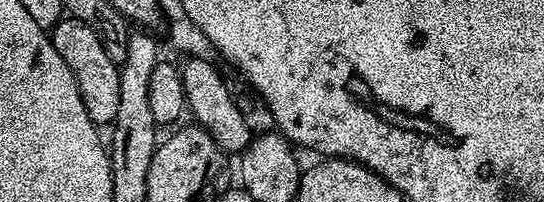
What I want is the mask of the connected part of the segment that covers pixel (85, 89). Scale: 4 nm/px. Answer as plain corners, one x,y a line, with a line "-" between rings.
63,16
49,31
50,40
56,52
64,59
64,64
72,68
72,76
76,76
76,88
80,88
80,100
84,100
84,108
88,108
88,116
96,124
113,123
120,105
119,63
111,60
100,36
88,28
79,18

